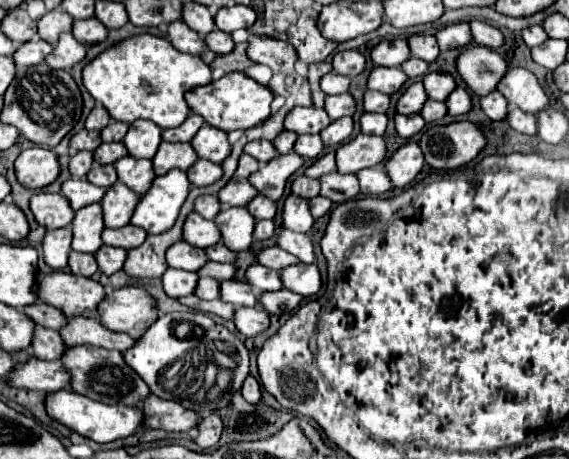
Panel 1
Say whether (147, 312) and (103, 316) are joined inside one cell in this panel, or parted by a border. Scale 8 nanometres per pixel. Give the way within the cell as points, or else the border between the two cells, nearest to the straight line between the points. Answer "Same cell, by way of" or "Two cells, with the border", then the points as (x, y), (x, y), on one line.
Same cell, by way of (125, 312)

